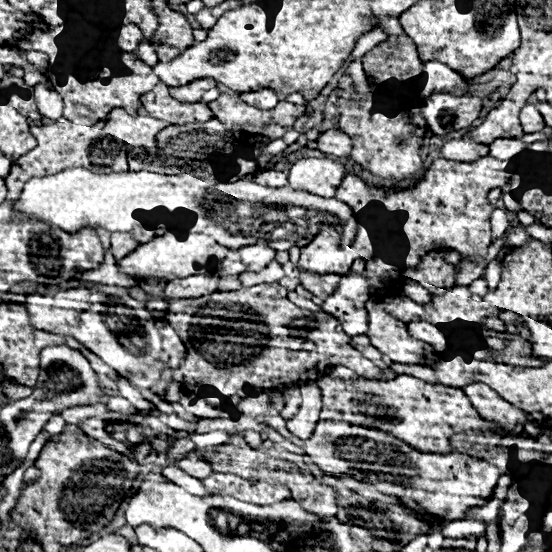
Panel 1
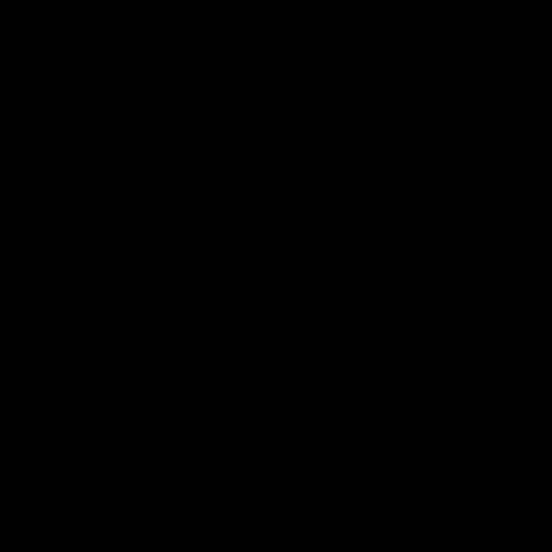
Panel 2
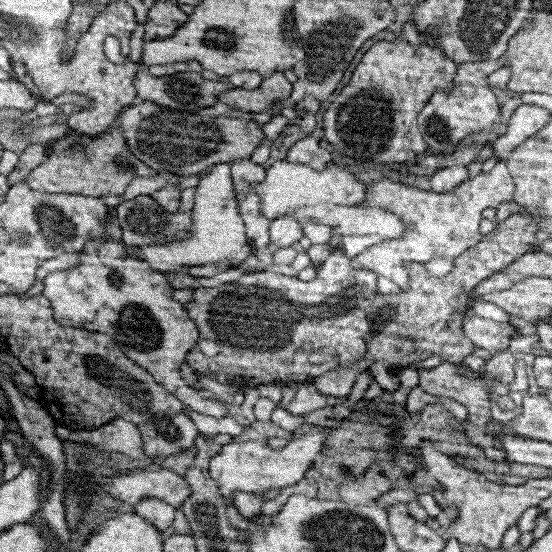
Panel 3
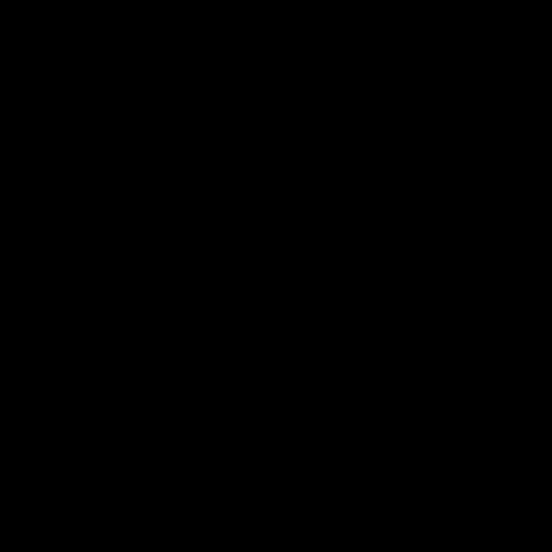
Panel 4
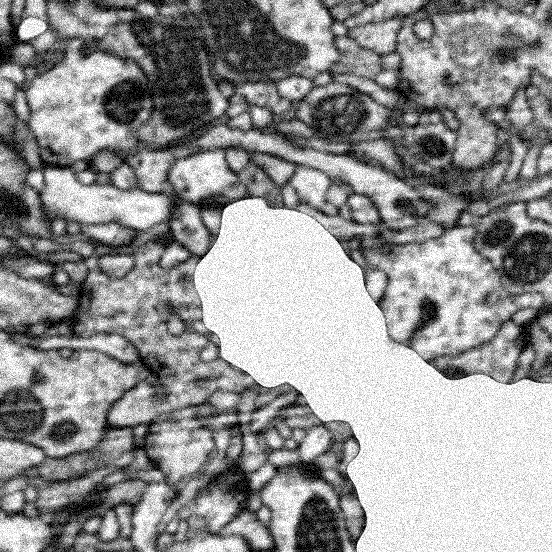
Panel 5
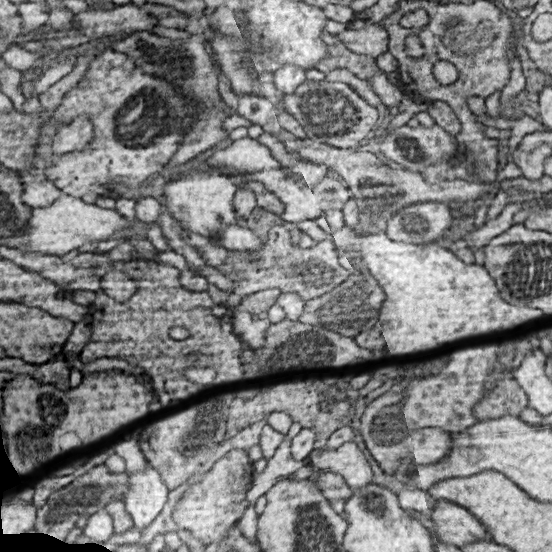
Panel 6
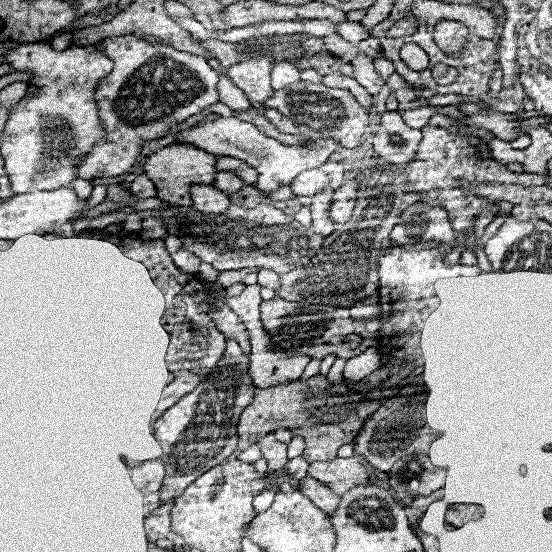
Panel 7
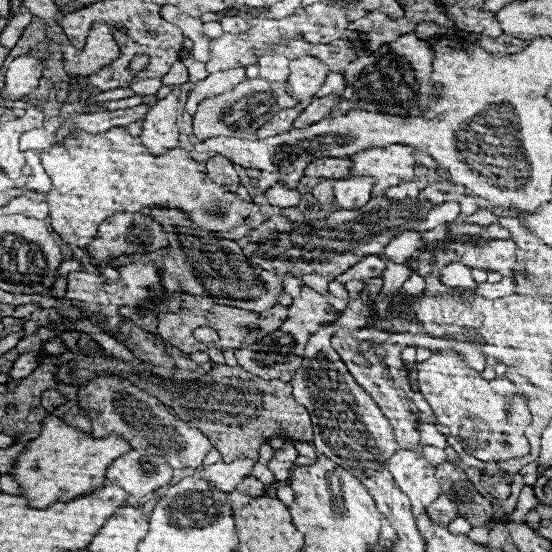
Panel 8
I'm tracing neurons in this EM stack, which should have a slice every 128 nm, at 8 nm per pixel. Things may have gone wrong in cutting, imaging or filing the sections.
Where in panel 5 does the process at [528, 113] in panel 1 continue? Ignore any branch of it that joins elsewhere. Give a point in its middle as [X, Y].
[5, 90]

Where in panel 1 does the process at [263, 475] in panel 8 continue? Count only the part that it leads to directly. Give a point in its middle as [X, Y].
[119, 329]

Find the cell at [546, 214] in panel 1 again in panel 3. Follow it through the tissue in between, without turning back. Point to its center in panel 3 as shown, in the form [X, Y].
[541, 188]

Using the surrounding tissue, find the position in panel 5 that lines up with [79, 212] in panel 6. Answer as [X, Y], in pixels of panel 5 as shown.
[72, 192]

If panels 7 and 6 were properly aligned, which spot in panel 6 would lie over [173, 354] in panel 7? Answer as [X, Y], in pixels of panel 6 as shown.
[183, 383]

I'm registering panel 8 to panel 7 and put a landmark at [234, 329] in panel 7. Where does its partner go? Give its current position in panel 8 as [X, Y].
[317, 329]

